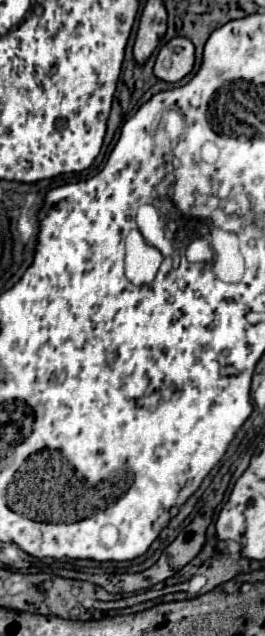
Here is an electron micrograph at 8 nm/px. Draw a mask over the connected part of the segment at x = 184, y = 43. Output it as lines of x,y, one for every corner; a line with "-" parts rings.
186,37
170,39
156,55
154,75
162,81
176,83
184,79
194,67
194,45

